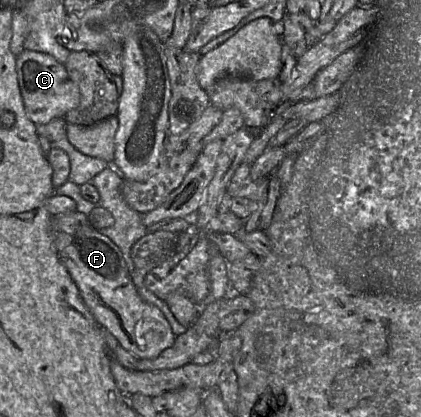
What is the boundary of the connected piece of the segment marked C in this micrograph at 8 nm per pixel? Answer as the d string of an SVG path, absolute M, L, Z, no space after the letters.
M24 49L17 57L18 84L28 118L36 125L47 124L53 119L64 118L80 103L80 91L71 80L64 64L53 56Z

